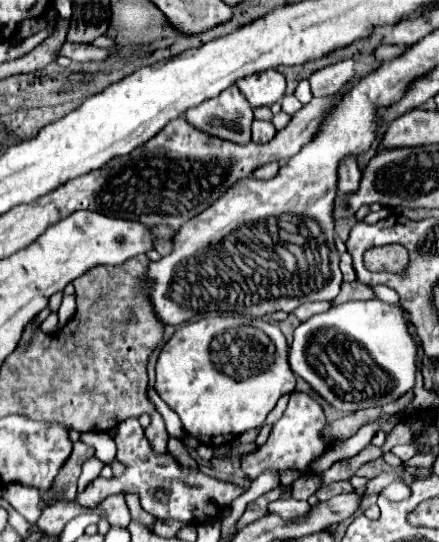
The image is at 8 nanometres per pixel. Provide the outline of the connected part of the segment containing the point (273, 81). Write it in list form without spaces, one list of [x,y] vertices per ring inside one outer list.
[[[266,70],[260,76],[246,76],[244,80],[238,80],[236,86],[252,108],[272,106],[284,96],[284,76],[278,70]]]

